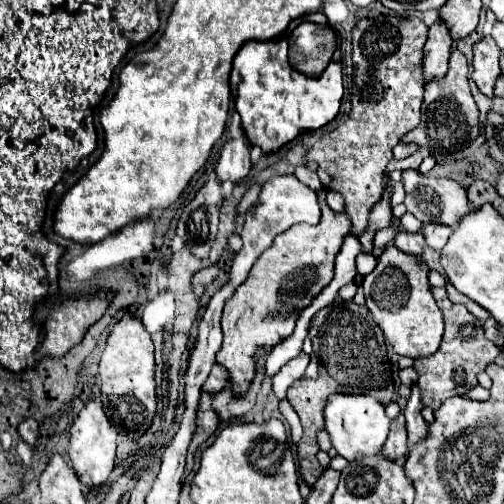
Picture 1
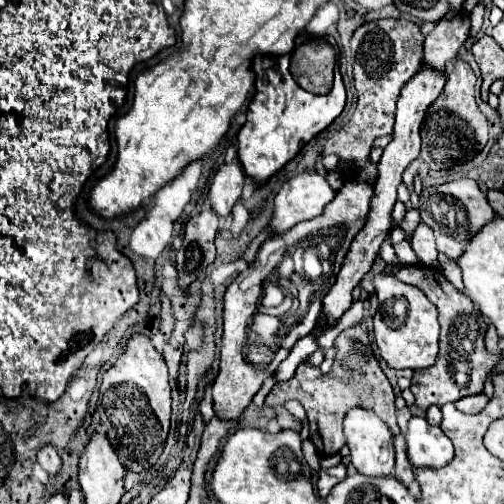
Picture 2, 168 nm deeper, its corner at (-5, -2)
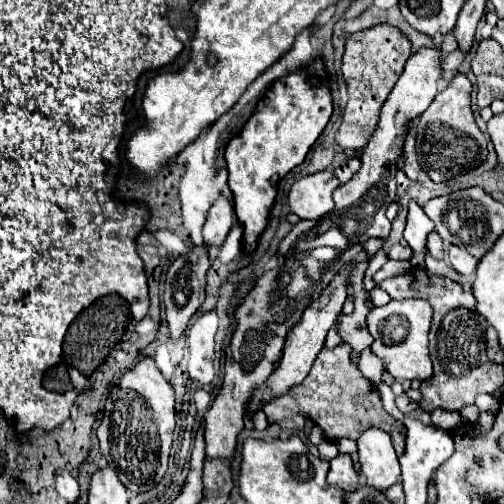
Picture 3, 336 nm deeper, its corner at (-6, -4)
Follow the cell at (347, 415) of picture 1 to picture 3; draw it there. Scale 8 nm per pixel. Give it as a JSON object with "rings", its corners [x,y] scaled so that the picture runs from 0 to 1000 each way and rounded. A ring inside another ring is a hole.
{"rings":[[[752,847],[724,851],[708,871],[708,887],[716,935],[724,942],[728,962],[764,974],[792,954],[796,931],[772,859]]]}

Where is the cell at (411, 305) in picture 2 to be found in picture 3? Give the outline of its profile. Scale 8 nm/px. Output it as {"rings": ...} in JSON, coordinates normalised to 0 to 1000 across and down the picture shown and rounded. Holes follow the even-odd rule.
{"rings":[[[780,593],[752,613],[736,613],[728,625],[728,653],[740,665],[740,700],[760,716],[764,732],[788,752],[831,752],[855,748],[855,708],[851,708],[851,653],[855,653],[855,605],[843,593]]]}

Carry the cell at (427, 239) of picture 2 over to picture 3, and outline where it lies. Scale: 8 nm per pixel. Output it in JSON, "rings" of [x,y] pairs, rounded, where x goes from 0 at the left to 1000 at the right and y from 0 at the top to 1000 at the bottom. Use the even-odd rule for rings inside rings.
{"rings":[[[863,458],[851,462],[851,470],[847,470],[847,498],[855,502],[859,514],[879,514],[879,502],[883,502],[879,478],[875,478],[875,470]]]}

